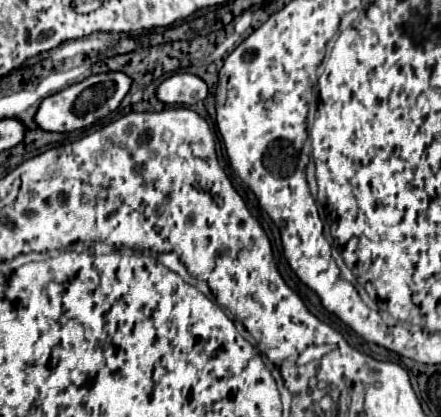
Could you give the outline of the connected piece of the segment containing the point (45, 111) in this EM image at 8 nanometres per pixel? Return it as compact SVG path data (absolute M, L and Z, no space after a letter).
M105 71L99 75L91 75L91 77L83 79L81 83L75 83L63 91L43 99L41 107L35 115L35 121L41 129L57 131L57 133L89 127L119 107L119 103L131 89L131 83L133 83L133 79L123 71Z

